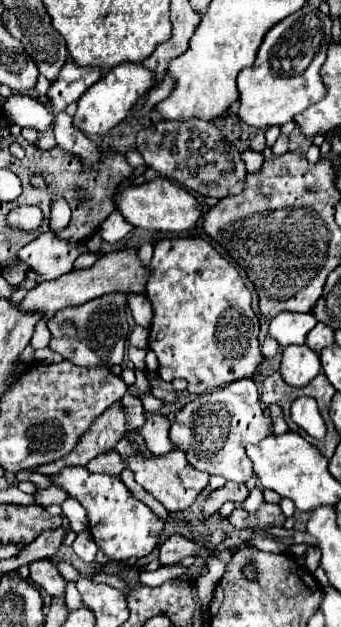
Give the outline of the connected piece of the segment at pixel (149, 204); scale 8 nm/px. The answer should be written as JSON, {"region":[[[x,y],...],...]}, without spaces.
{"region":[[[157,178],[145,182],[141,186],[129,186],[121,192],[121,196],[113,196],[117,202],[117,210],[125,216],[127,222],[145,230],[161,230],[161,232],[187,232],[201,218],[201,204],[197,198],[185,190],[181,184],[171,182],[169,178]]]}

